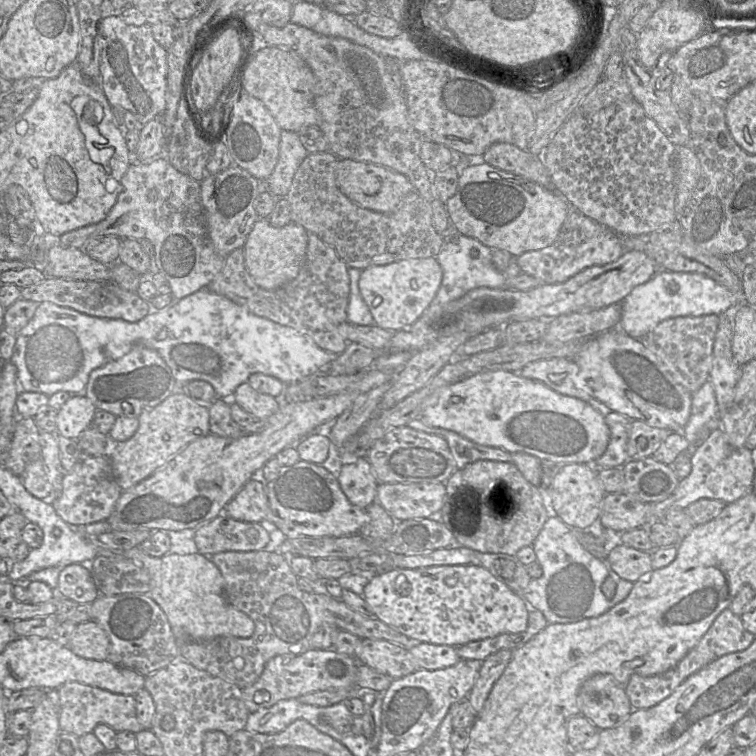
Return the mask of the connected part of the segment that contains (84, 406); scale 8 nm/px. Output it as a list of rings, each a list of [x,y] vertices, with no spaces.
[[[73,395],[58,410],[57,433],[77,439],[82,431],[92,425],[97,408],[85,395]]]

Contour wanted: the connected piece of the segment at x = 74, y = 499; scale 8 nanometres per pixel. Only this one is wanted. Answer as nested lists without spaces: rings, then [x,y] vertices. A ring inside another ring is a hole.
[[[81,455],[73,469],[63,478],[62,493],[52,504],[57,514],[70,526],[107,521],[122,494],[116,482],[110,458]]]

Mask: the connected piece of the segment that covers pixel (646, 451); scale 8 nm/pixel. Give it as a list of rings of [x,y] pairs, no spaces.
[[[631,420],[626,445],[628,460],[650,457],[670,433],[667,429],[649,426],[640,420]]]

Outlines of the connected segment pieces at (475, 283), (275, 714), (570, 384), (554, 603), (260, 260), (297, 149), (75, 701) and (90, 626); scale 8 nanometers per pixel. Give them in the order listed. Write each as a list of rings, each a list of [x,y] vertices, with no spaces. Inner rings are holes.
[[[462,234],[455,239],[445,240],[442,249],[436,256],[442,268],[443,277],[433,303],[447,304],[478,288],[504,288],[509,279],[522,273],[517,262],[514,260],[512,260],[505,271],[496,271],[491,263],[491,253],[492,249],[490,247]]]
[[[297,699],[281,700],[269,708],[250,713],[244,729],[262,734],[277,734],[284,731],[294,721],[303,719],[318,731],[342,740],[346,735],[334,730],[329,724],[320,721],[321,716],[331,720],[348,719],[355,716],[347,709],[346,704],[339,702],[332,706],[320,707],[301,703]]]
[[[552,358],[526,365],[519,374],[539,381],[553,391],[590,403],[594,398],[577,386],[579,366],[574,359]]]
[[[556,515],[548,517],[532,547],[543,575],[530,580],[523,598],[531,609],[543,613],[549,624],[571,623],[600,616],[623,601],[633,588],[634,583],[620,579],[614,597],[607,599],[601,586],[610,575],[608,564],[588,552],[578,540],[577,533]]]
[[[258,218],[243,246],[246,269],[259,287],[276,290],[298,276],[307,244],[308,231],[302,225],[290,222],[283,227],[274,227],[265,218]]]
[[[282,131],[279,145],[279,157],[272,174],[263,183],[275,197],[285,197],[294,174],[308,155],[296,132]]]
[[[68,682],[57,689],[59,696],[59,726],[63,732],[77,737],[93,732],[98,724],[105,724],[116,732],[138,733],[144,728],[137,720],[136,701],[132,695],[122,695],[78,682]]]
[[[88,621],[76,626],[68,647],[82,658],[108,660],[110,638],[95,621]]]

